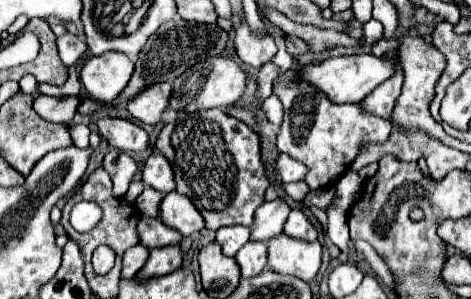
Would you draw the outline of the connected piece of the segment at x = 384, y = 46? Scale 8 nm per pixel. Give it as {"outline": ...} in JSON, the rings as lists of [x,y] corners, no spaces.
{"outline":[[[384,38],[375,43],[372,46],[371,53],[375,56],[382,56],[392,49],[399,50],[401,38],[393,39],[392,41],[386,41]]]}

